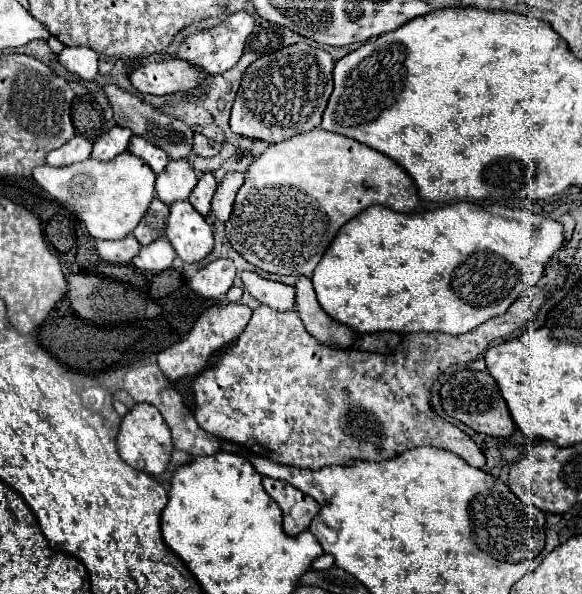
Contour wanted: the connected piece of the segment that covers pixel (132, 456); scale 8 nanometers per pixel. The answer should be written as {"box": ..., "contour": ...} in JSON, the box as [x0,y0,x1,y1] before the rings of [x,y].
{"box":[116,404,172,476],"contour":[[[134,404],[128,414],[124,416],[124,422],[120,424],[120,432],[116,436],[116,446],[118,446],[118,454],[120,458],[146,474],[158,476],[166,470],[170,454],[172,454],[172,438],[170,438],[170,428],[164,422],[162,414],[150,406],[150,404]]]}

